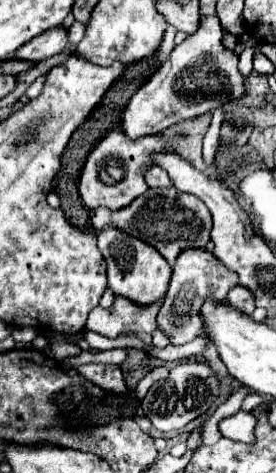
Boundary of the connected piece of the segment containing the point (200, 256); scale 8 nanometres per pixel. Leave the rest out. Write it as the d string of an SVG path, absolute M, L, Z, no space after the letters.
M186 249L186 253L182 253L182 257L178 257L176 263L172 265L172 279L158 313L158 327L170 337L172 345L182 345L192 341L202 329L200 307L204 299L208 295L212 295L214 299L224 299L226 293L236 283L238 283L238 275L230 273L230 269L226 269L210 251Z

